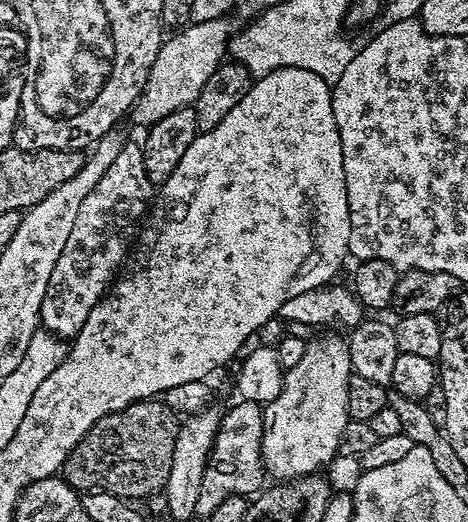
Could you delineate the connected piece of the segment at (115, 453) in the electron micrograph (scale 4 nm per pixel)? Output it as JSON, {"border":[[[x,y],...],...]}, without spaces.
{"border":[[[159,397],[142,399],[120,411],[111,411],[101,417],[101,421],[97,421],[97,425],[93,425],[93,429],[81,437],[81,441],[77,441],[63,463],[62,478],[79,493],[108,491],[128,501],[140,501],[146,495],[155,495],[158,491],[160,494],[169,481],[169,469],[173,469],[173,449],[177,445],[180,426],[180,416]]]}

